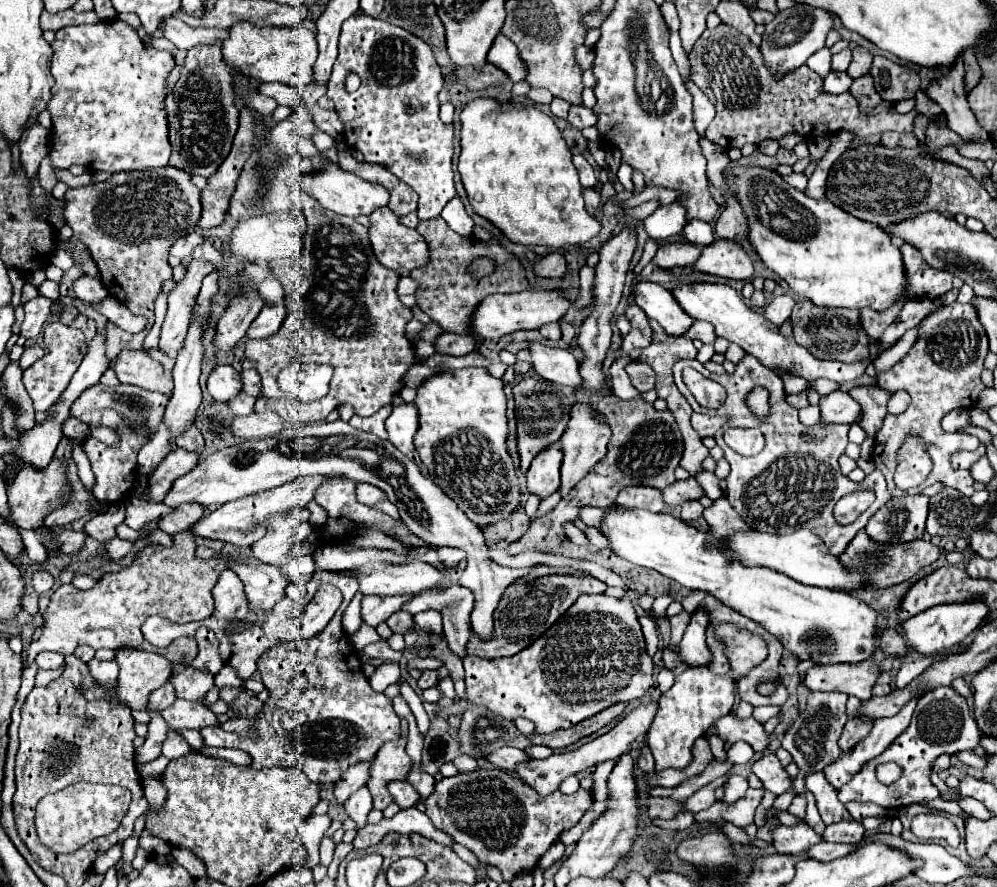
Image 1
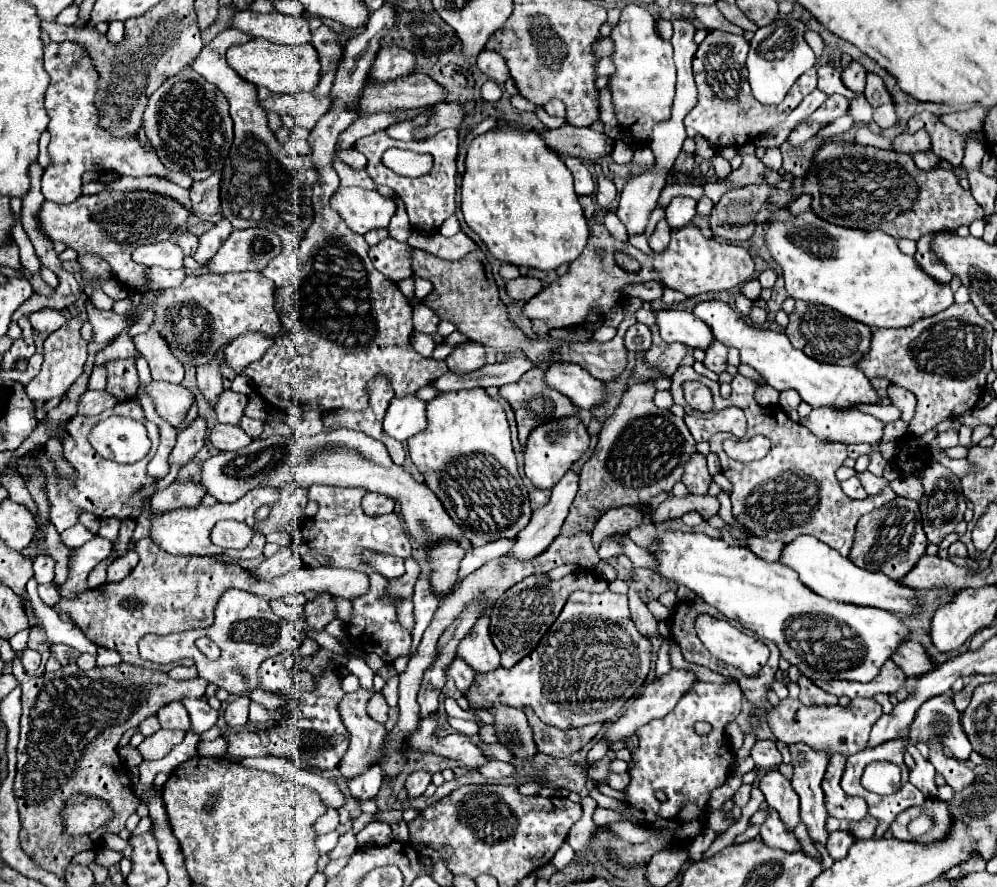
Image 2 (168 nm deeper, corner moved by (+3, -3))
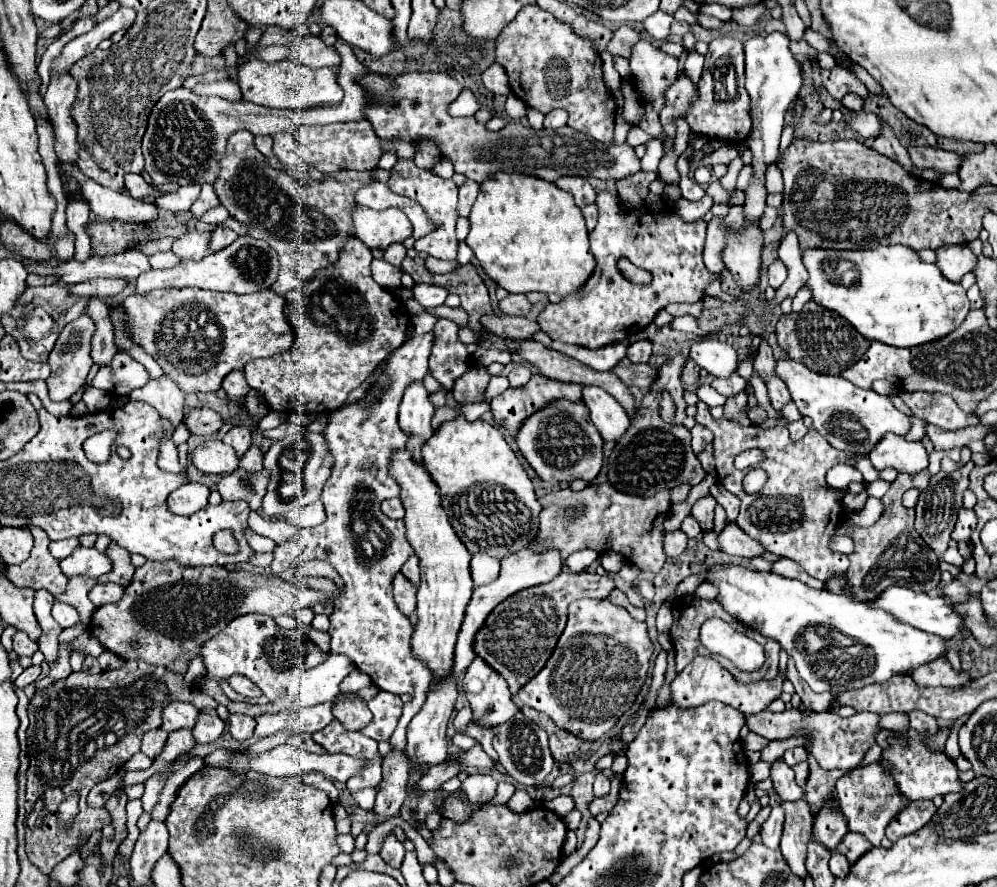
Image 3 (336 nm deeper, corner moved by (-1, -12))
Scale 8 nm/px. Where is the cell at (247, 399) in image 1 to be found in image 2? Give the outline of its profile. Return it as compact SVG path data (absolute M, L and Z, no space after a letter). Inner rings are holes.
M244 416L242 422L240 422L240 428L242 428L242 430L244 430L252 440L258 440L260 434L262 434L264 424L258 422L258 420L252 420L252 418L248 418L248 416Z

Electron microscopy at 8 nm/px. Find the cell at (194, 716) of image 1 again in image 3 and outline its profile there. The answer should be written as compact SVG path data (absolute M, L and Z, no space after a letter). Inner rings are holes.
M170 703L162 711L162 729L172 733L178 729L192 729L198 717L198 709L190 703Z

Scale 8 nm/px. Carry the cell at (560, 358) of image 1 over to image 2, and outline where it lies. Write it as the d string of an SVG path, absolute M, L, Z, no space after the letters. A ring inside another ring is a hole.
M572 362L552 364L546 370L546 382L554 390L566 394L582 410L594 410L596 406L608 402L608 392L604 390L604 384L590 376L588 370Z

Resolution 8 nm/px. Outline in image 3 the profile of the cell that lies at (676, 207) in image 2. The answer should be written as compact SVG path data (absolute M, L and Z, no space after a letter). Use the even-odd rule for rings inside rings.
M704 195L700 201L688 201L688 199L678 199L676 205L672 207L674 215L680 215L680 219L692 223L696 219L702 219L708 209L712 207L712 199L708 195Z

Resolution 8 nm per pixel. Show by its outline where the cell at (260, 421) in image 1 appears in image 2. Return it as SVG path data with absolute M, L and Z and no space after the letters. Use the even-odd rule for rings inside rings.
M216 424L212 428L208 440L220 452L240 450L240 448L248 446L248 442L252 442L252 438L248 438L240 426L224 426L224 424Z

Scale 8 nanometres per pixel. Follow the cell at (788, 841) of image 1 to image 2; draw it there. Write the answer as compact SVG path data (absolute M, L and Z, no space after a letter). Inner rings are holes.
M770 808L766 822L760 826L760 836L762 840L772 846L772 848L780 848L786 852L798 852L800 844L794 838L794 834L788 834L788 830L784 830L784 824L780 822L776 810Z

